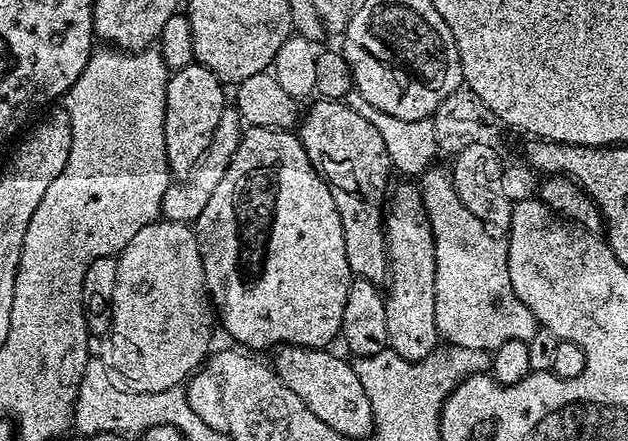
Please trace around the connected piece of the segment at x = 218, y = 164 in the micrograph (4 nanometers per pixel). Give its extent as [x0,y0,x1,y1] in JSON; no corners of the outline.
[161,105,244,224]

